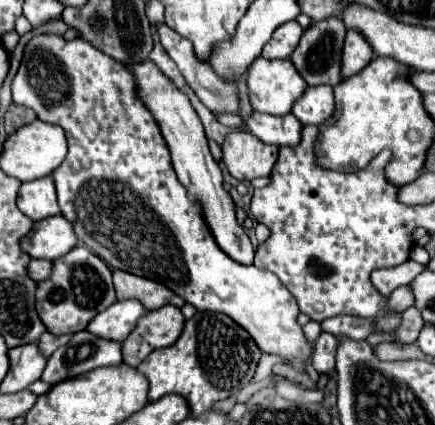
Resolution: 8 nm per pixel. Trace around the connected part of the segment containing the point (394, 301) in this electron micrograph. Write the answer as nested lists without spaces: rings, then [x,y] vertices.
[[[401,286],[401,288],[397,288],[389,296],[389,300],[387,300],[387,312],[403,312],[411,304],[413,304],[413,294],[411,294],[409,286]]]

